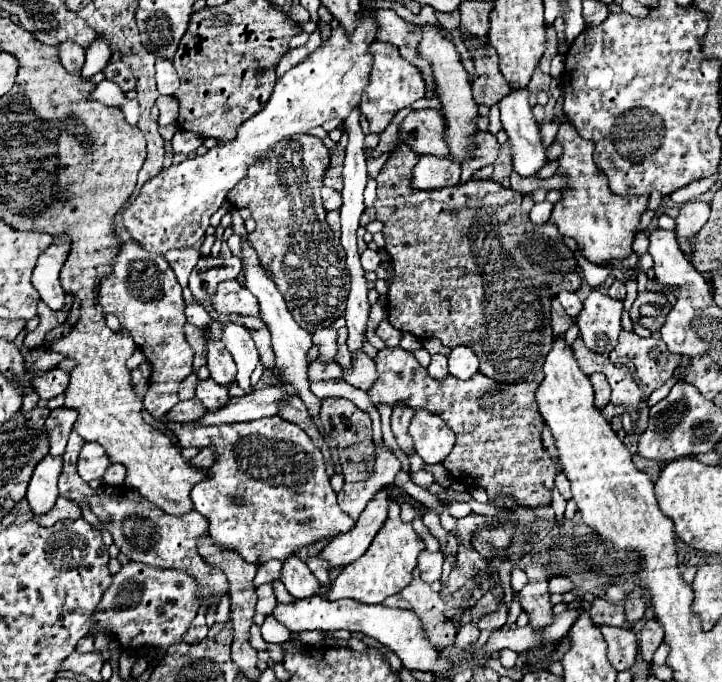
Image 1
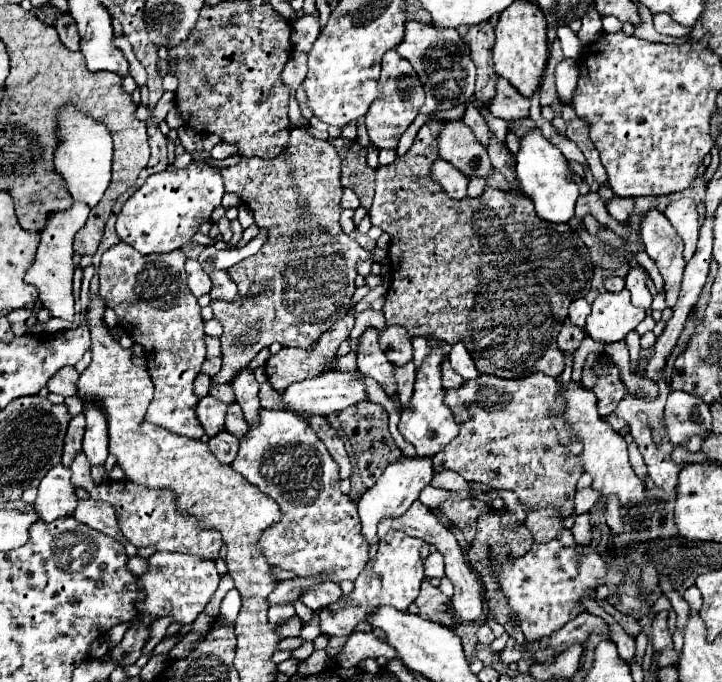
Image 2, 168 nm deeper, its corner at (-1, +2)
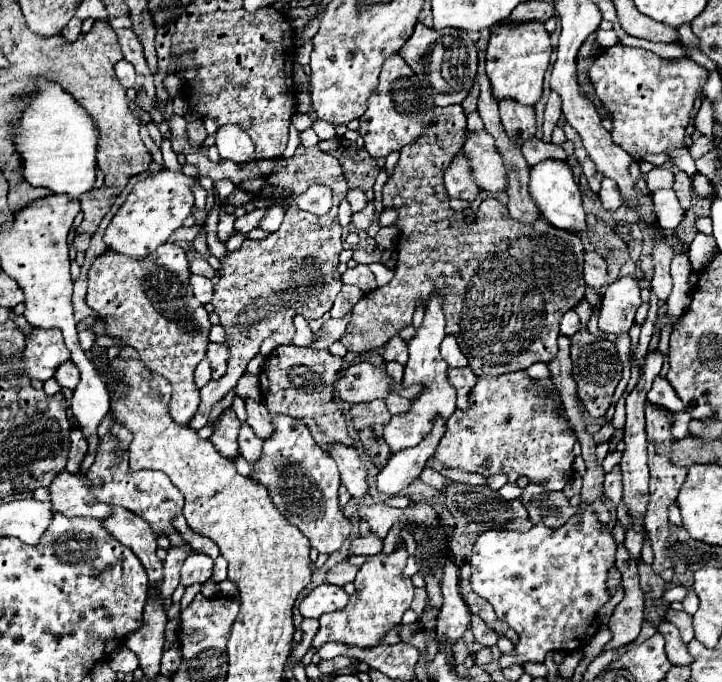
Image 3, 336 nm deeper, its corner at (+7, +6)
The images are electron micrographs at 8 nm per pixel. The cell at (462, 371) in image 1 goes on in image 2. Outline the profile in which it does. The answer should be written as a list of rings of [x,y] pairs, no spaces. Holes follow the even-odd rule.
[[[455,344],[455,346],[453,346],[453,350],[451,350],[451,354],[449,354],[449,360],[451,360],[453,370],[455,370],[459,376],[463,376],[465,380],[479,376],[479,370],[477,370],[471,354],[467,352],[467,348],[465,348],[463,344]]]

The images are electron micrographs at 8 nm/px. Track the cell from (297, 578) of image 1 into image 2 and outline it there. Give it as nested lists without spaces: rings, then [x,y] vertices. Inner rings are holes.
[[[319,582],[317,586],[311,586],[307,588],[303,594],[301,594],[301,602],[305,606],[309,606],[311,610],[319,610],[319,608],[325,608],[329,604],[333,604],[335,600],[341,598],[341,588],[339,584],[333,584],[333,582]]]

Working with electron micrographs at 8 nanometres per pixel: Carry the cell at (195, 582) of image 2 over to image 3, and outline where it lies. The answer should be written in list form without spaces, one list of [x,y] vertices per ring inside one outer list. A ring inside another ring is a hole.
[[[191,554],[181,568],[181,584],[191,586],[191,584],[201,584],[211,578],[213,572],[213,560],[205,554]]]

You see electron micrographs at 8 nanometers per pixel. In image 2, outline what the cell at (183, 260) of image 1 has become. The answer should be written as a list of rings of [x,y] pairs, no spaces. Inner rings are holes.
[[[189,258],[185,262],[185,272],[187,272],[187,286],[189,286],[189,290],[191,290],[193,296],[199,298],[199,296],[203,296],[203,294],[209,292],[209,276],[201,270],[201,266],[199,266],[197,260]]]

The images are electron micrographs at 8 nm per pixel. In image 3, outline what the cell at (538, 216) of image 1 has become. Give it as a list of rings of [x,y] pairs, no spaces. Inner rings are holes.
[[[549,158],[549,160],[533,166],[529,178],[531,178],[529,180],[529,192],[535,198],[535,202],[541,210],[541,216],[545,220],[549,220],[549,224],[553,224],[555,228],[561,228],[561,230],[569,230],[571,234],[587,230],[585,210],[581,206],[581,192],[573,180],[571,170],[565,166],[565,162]]]

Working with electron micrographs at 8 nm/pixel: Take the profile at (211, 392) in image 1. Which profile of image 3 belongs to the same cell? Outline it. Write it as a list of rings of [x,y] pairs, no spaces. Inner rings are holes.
[[[241,424],[241,438],[239,438],[239,450],[241,456],[249,462],[257,462],[261,458],[261,450],[263,450],[263,440],[253,432],[253,428],[249,428],[247,424]]]

